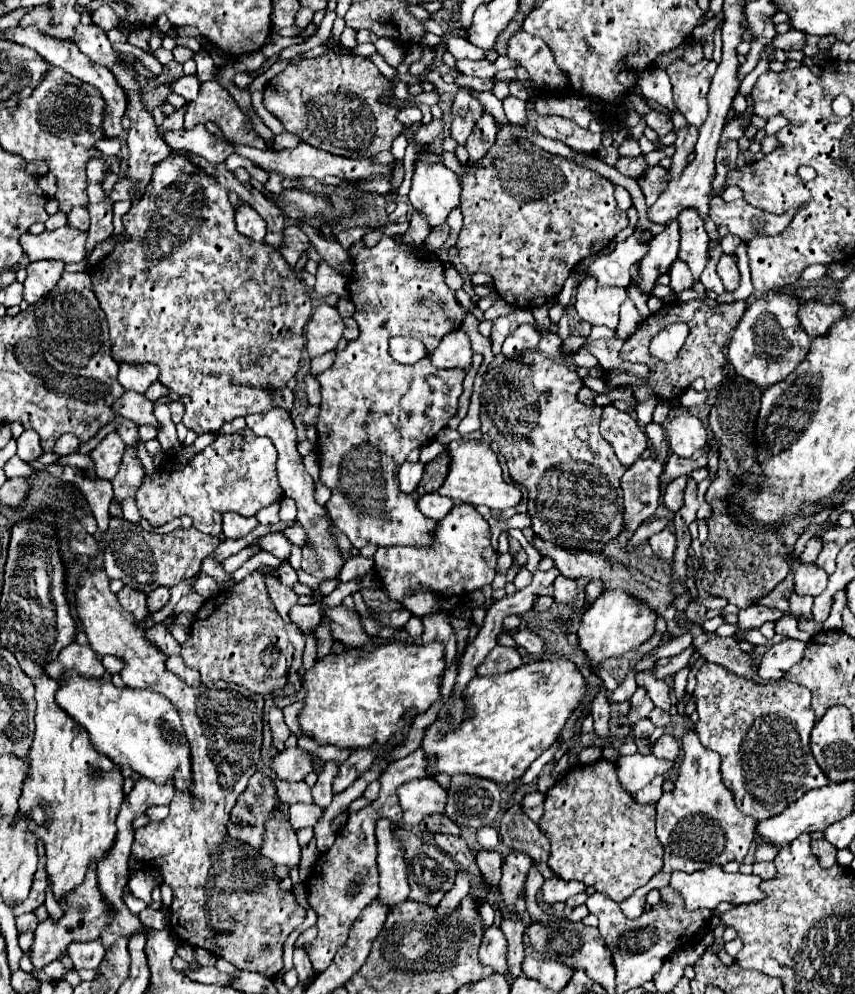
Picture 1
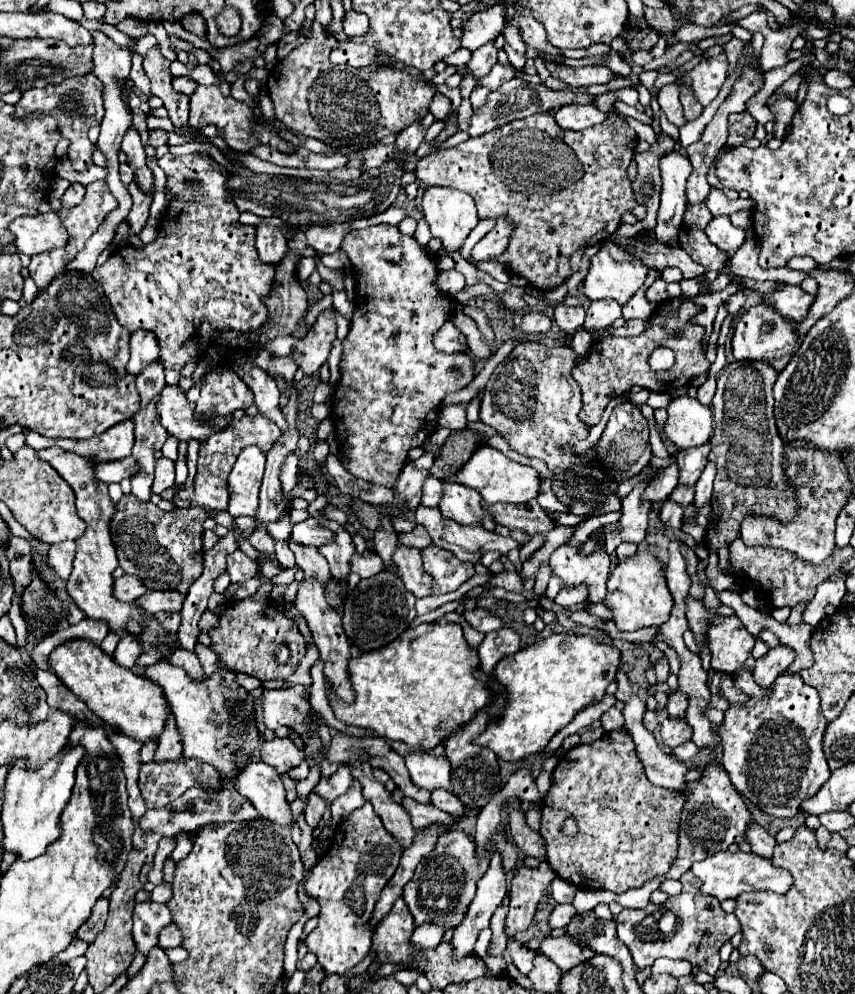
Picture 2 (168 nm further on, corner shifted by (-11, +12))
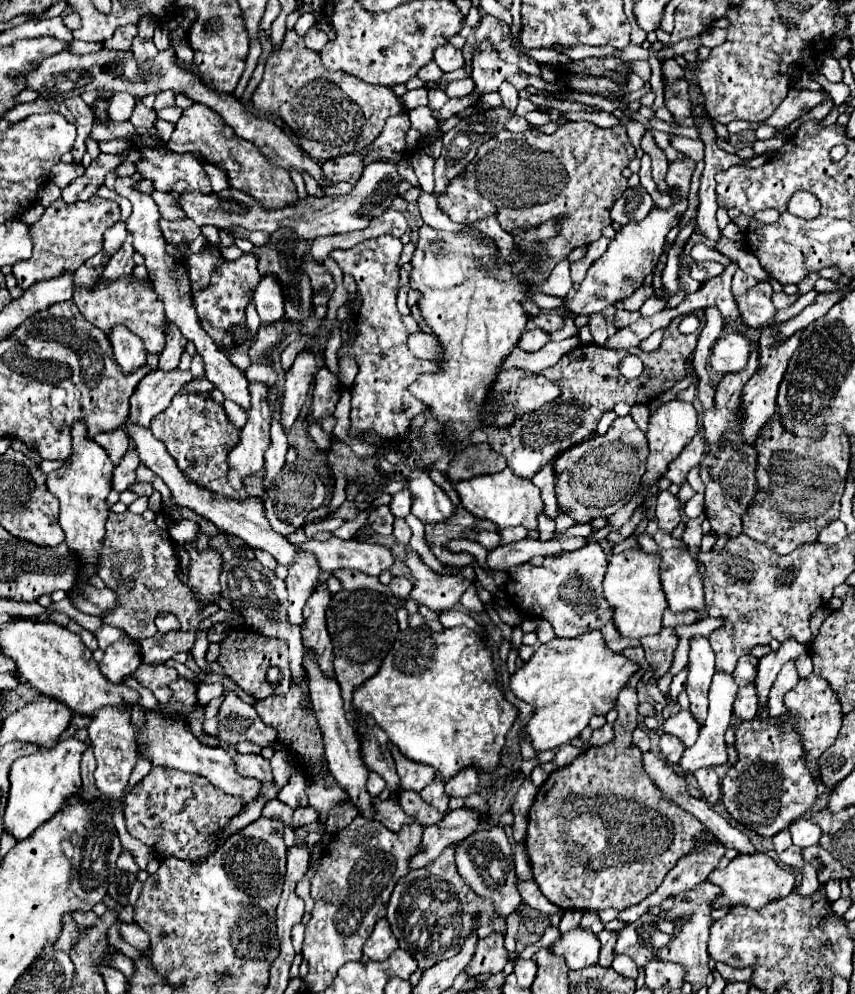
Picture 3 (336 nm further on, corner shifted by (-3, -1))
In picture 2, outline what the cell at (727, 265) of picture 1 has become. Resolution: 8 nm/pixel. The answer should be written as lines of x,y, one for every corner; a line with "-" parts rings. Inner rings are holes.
713,217
713,221
705,229
709,241
717,245
721,251
725,251
729,257
735,255
735,251
745,243
745,231
739,227
733,227
729,217

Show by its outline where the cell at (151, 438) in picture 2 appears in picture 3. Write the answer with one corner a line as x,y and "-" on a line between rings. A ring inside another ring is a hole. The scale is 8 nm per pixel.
179,368
175,370
155,370
149,372
135,388
131,396
131,408
129,408
129,418
135,420
135,424
149,426
151,418
163,412
171,398
179,394
185,384
189,384
193,378
191,372
183,372

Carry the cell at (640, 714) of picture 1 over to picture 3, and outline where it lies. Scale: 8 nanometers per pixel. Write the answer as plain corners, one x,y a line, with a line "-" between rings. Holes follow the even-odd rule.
661,628
659,634
645,636
639,642
645,650
649,666
657,668
655,678
659,680
669,670
669,666
673,662
673,652
675,652
677,642
679,642
677,634
675,634
675,628

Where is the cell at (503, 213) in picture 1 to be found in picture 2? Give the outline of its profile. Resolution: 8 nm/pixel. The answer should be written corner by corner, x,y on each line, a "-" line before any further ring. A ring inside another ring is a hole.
539,113
539,115
531,115
531,117
525,117
525,119
519,119
519,121
511,121
511,123
505,123
489,133
483,133
479,137
471,137
469,141
465,143
459,143
457,147
449,147
449,149
441,149
441,151
433,151
425,157
417,157
417,153
407,153
407,151
401,151
399,147
395,147
395,143
391,145
373,145
373,147
367,147
367,149
361,149
361,151
355,151
355,153
347,153
347,157
351,161
361,161
361,169
367,171
367,169
377,169
377,167
383,167
385,163
391,163
395,161
403,173
415,173
417,177
417,183
421,185
443,185
443,187
455,187
455,189
461,189
461,191
467,191
475,203
477,203
477,213
479,213
479,219
485,219
485,217
505,217
509,223
513,223
513,233
509,237
509,245
507,249
495,259
497,263
501,263
503,267
507,267
513,275
517,277
523,277
527,281
529,287
533,289
539,289
539,291
551,291
555,287
559,287
567,277
573,275
571,271
571,263
569,263
569,257
581,249
581,245
589,245
589,243
601,243
601,241
609,241
615,231
619,229
621,225
621,217
631,211
633,207
637,207
637,201
635,201
635,195
633,195
633,189
631,189
631,181
627,179
627,167
633,159
633,153
635,153
635,145
637,145
637,135
635,131
621,119
617,117
607,117
603,123
595,125
595,127
589,127
587,131
563,131
557,123
555,123
555,117
549,115
549,113

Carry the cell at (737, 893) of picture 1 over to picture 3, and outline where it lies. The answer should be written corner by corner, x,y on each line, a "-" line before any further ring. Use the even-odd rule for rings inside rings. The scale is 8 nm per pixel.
763,852
755,854
739,854
729,862
727,868
723,870
713,870
711,876
707,878
711,884
717,884
723,890
723,896
715,900
715,908
721,906
747,906
747,908
763,908
767,902
785,898
791,894
795,886
795,874
783,870
773,858
769,858

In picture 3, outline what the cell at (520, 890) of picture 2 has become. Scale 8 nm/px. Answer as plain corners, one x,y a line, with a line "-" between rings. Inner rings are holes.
487,936
487,940
477,942
477,950
467,964
465,972
469,978
479,974
497,974
507,964
507,952
503,946
503,936

